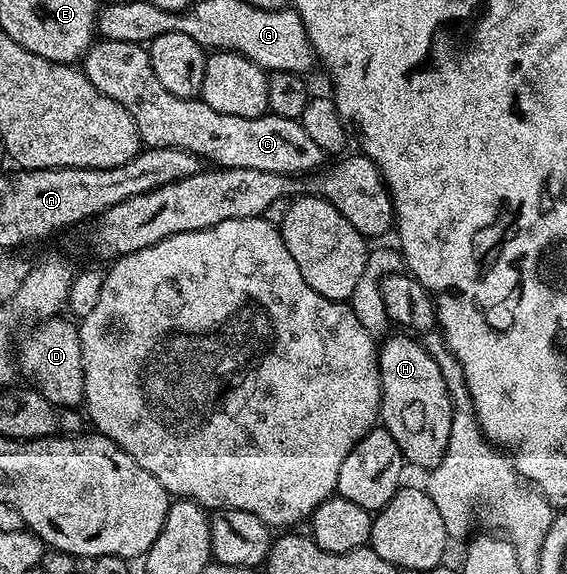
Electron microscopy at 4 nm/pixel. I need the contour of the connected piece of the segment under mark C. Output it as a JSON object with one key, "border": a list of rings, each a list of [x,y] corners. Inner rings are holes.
{"border":[[[99,40],[86,50],[80,68],[96,91],[120,103],[132,115],[143,146],[176,147],[224,169],[309,175],[323,164],[322,149],[312,143],[301,120],[284,119],[272,112],[261,117],[224,115],[200,99],[172,95],[156,79],[149,52],[136,43]]]}

